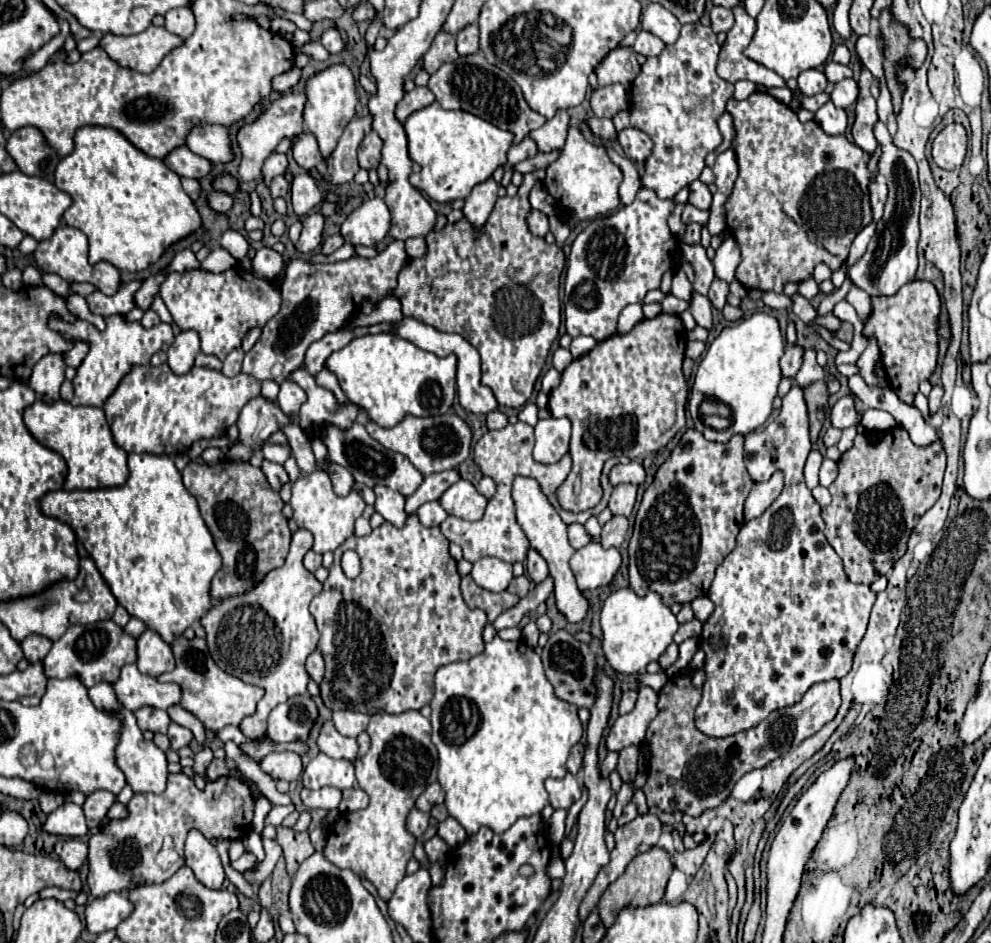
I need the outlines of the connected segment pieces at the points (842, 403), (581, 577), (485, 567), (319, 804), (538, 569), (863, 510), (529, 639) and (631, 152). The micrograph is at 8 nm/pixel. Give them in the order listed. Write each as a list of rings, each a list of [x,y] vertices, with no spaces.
[[[844,396],[840,398],[834,406],[832,406],[832,414],[830,414],[830,420],[832,420],[832,426],[834,428],[848,428],[852,424],[856,424],[860,418],[854,410],[854,402],[850,396]]]
[[[590,542],[576,550],[570,560],[570,568],[576,574],[580,590],[594,590],[608,586],[622,564],[618,548],[602,548],[598,542]]]
[[[480,558],[474,562],[474,568],[470,572],[474,582],[490,592],[502,592],[508,588],[512,576],[512,564],[502,562],[498,558]]]
[[[320,788],[320,790],[302,790],[302,802],[306,808],[322,808],[322,810],[334,810],[340,804],[342,792],[336,788]]]
[[[530,548],[528,558],[526,558],[526,574],[536,584],[540,584],[540,582],[544,582],[544,578],[548,578],[548,564],[534,548]]]
[[[896,426],[892,430],[886,430],[876,444],[872,444],[866,434],[858,432],[854,446],[838,460],[838,468],[838,478],[830,486],[832,502],[830,506],[822,508],[822,518],[826,524],[824,536],[836,550],[836,554],[842,558],[846,576],[856,584],[872,584],[898,560],[900,554],[904,554],[908,536],[912,534],[920,516],[926,514],[938,500],[946,468],[946,454],[940,442],[934,442],[926,448],[914,446],[908,438],[908,432]]]
[[[528,622],[524,628],[522,628],[522,640],[528,644],[528,646],[536,646],[538,644],[538,626],[536,626],[536,622]]]
[[[632,126],[618,132],[618,142],[624,148],[626,156],[636,162],[644,162],[652,150],[652,140],[648,138],[648,134],[644,134],[642,130],[636,130]]]

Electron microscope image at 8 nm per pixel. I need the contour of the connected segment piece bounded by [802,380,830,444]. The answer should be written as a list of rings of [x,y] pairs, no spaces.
[[[818,380],[812,386],[806,386],[802,390],[804,390],[804,400],[806,400],[806,406],[808,406],[808,418],[810,418],[810,440],[814,444],[818,434],[820,434],[820,428],[824,424],[826,412],[830,408],[828,390],[826,390],[824,380]]]

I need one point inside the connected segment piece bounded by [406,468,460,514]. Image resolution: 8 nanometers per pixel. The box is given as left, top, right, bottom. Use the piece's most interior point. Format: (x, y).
(434, 485)

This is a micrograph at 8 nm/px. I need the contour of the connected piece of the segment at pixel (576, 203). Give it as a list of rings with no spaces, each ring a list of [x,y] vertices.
[[[568,144],[562,156],[546,168],[546,190],[556,198],[558,210],[570,212],[574,220],[588,220],[600,214],[608,214],[620,206],[618,186],[622,182],[622,170],[608,158],[608,152],[596,144]]]

